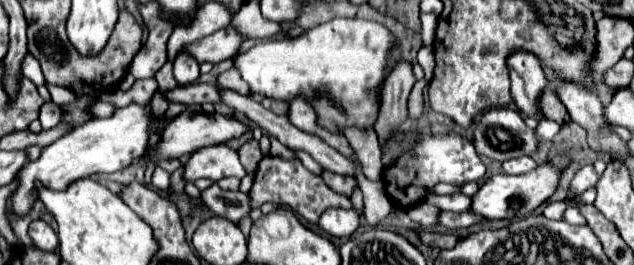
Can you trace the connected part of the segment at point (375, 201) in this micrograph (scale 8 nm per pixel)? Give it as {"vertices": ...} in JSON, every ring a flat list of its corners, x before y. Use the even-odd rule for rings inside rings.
{"vertices":[[356,164,356,180,364,194,364,218,370,226,376,226,392,210,390,198,382,182,372,182,362,174,362,168]]}

